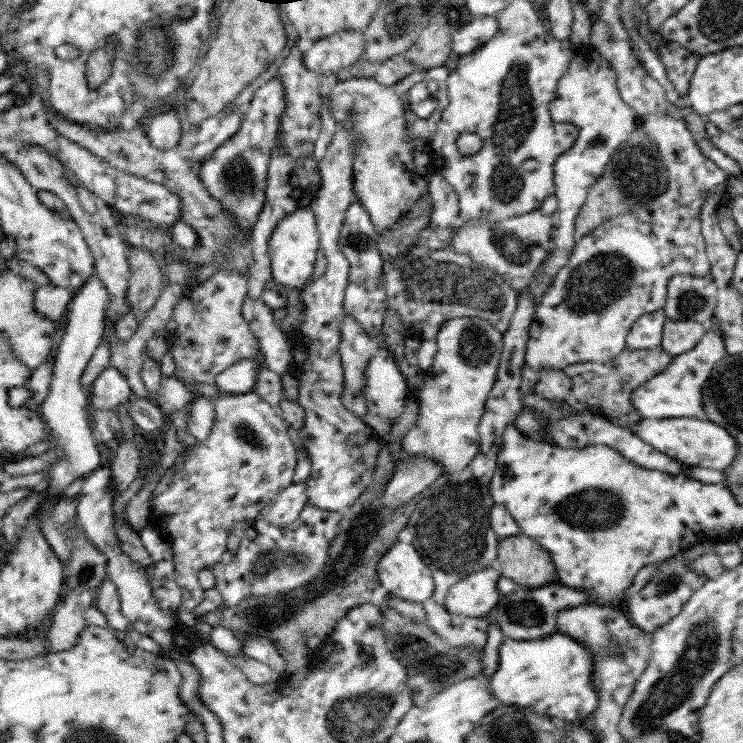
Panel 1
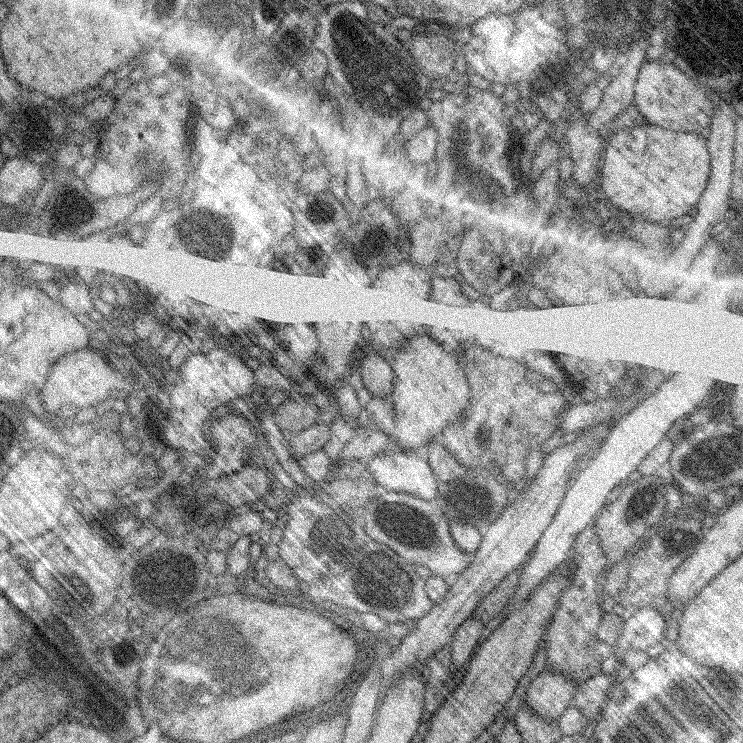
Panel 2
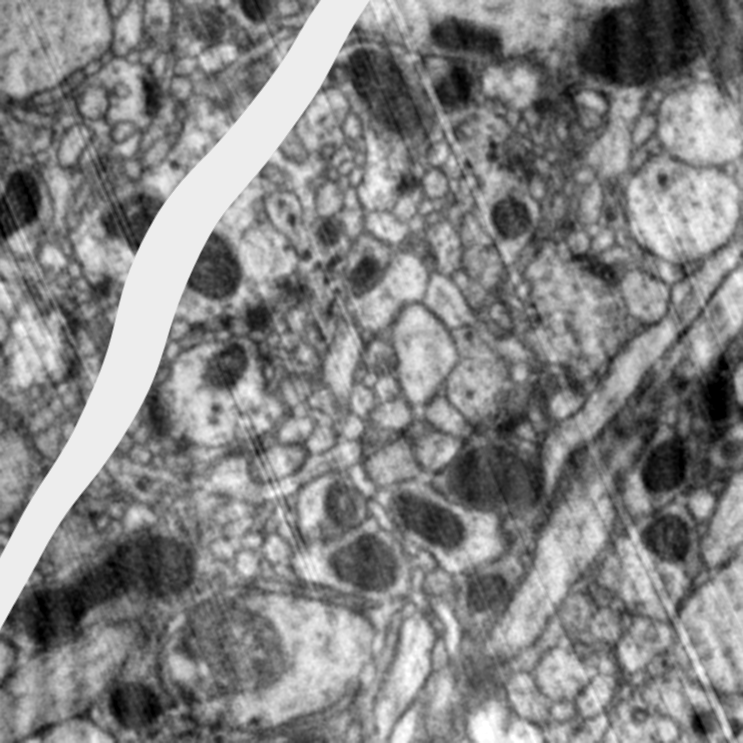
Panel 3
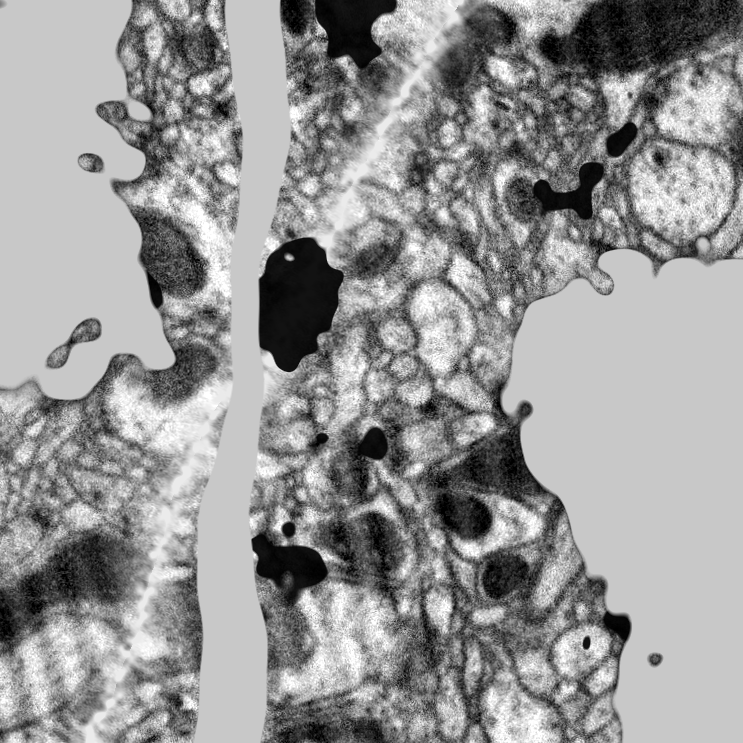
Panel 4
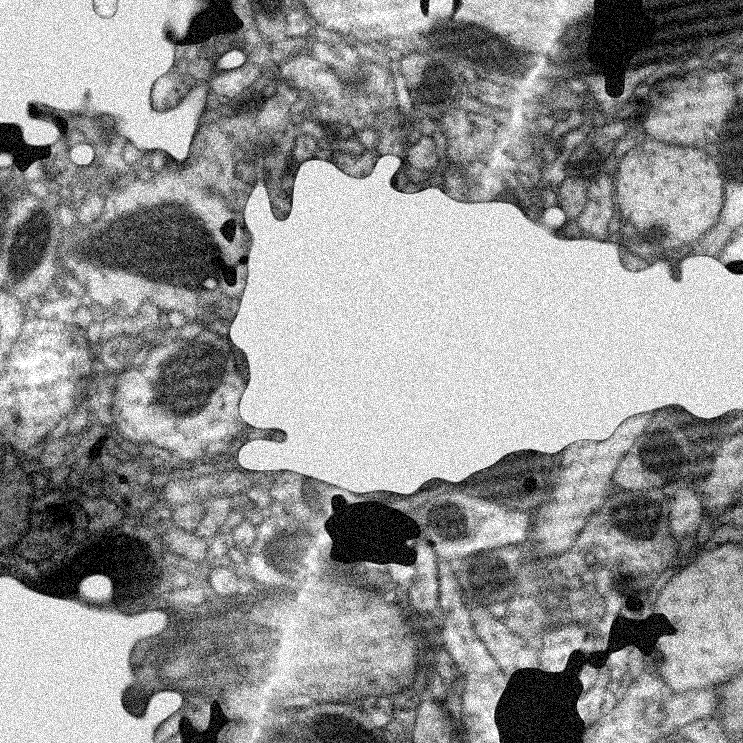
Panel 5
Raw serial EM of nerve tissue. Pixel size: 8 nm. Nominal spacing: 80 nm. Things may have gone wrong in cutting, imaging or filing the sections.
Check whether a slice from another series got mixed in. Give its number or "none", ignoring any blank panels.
1

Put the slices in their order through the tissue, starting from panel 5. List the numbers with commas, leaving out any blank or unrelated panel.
5, 4, 3, 2

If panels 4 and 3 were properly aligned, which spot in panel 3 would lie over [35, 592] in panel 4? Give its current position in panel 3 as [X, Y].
[79, 590]

